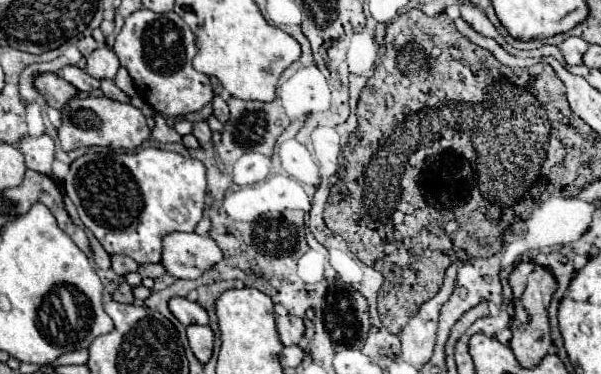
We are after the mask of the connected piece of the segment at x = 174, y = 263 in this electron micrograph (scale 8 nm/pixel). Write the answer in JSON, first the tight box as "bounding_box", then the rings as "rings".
{"bounding_box":[161,232,223,278],"rings":[[[173,232],[163,238],[161,264],[173,278],[199,278],[223,258],[209,236]]]}

